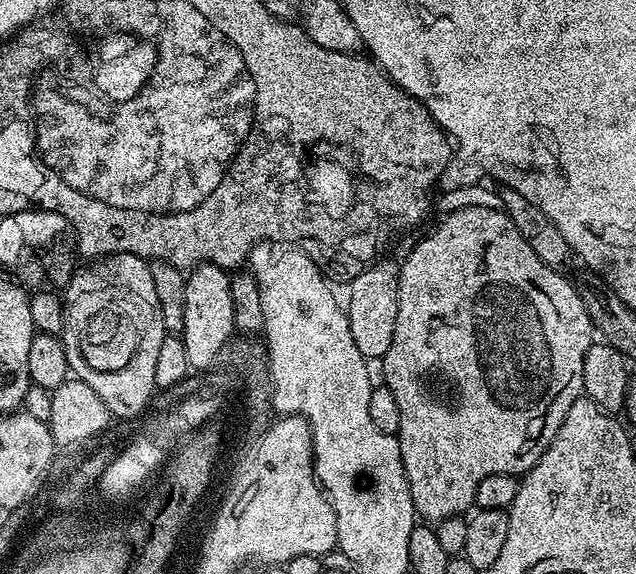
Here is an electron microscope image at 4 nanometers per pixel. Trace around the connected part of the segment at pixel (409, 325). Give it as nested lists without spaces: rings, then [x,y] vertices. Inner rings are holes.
[[[465,206],[462,210],[453,210],[409,255],[400,263],[398,276],[398,318],[395,320],[391,348],[387,349],[383,359],[385,365],[384,385],[395,396],[399,404],[399,428],[397,443],[403,460],[405,475],[409,481],[409,491],[414,511],[421,514],[426,523],[436,524],[444,518],[464,515],[468,506],[475,503],[475,492],[483,476],[492,474],[524,475],[543,456],[543,452],[555,440],[563,416],[567,416],[571,404],[583,394],[583,360],[595,341],[595,327],[587,308],[579,296],[576,285],[565,279],[566,275],[553,270],[519,236],[519,228],[506,216],[504,210],[489,206]]]

